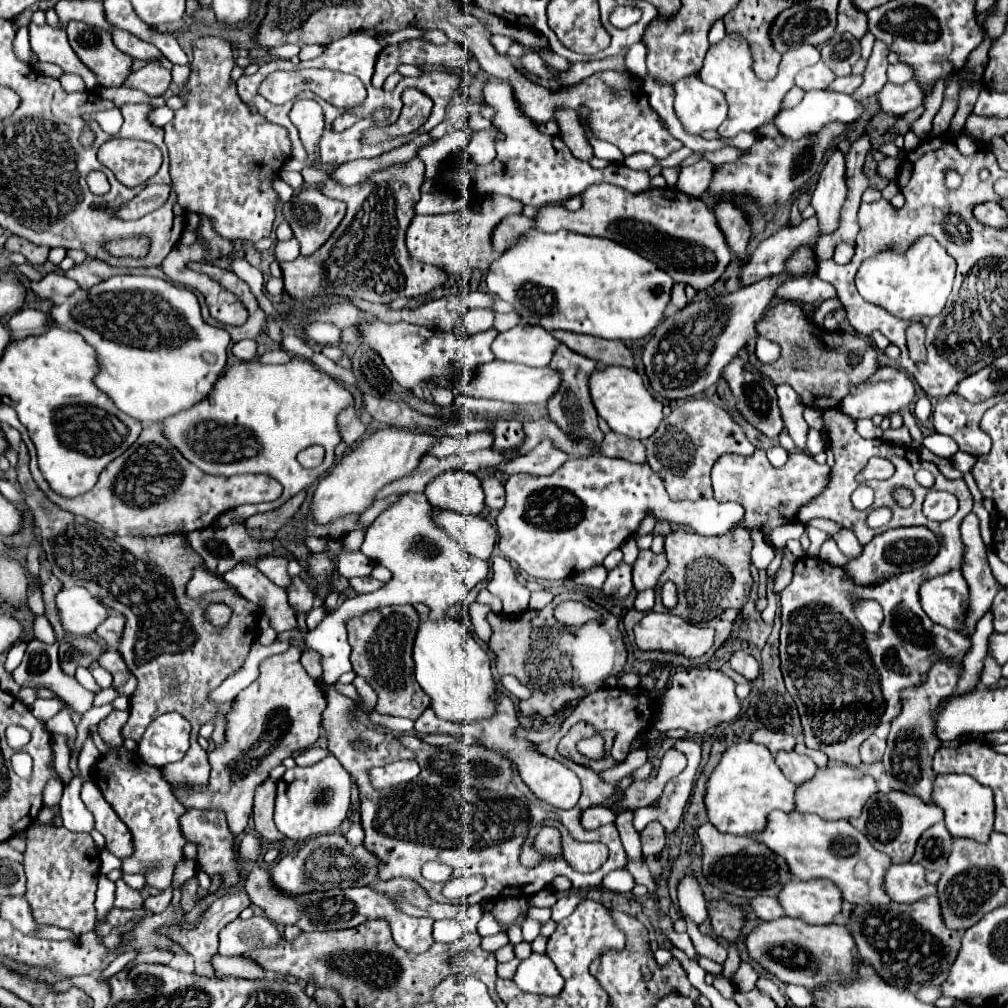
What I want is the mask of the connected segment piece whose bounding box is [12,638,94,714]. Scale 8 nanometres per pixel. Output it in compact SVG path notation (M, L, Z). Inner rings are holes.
M38 638L30 640L28 642L28 648L26 648L26 654L20 662L20 666L12 672L12 678L20 684L20 686L44 686L48 690L52 690L56 696L60 696L68 706L72 706L74 712L78 714L84 714L92 708L94 704L94 692L88 692L86 688L82 688L74 676L66 676L62 670L60 670L60 664L58 664L58 644L46 644Z

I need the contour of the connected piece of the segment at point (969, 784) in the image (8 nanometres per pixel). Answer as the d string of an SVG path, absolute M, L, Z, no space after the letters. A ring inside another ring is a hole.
M938 774L934 780L932 802L936 802L944 810L946 828L956 838L970 838L980 844L988 842L994 824L994 800L992 790L972 782L966 774Z

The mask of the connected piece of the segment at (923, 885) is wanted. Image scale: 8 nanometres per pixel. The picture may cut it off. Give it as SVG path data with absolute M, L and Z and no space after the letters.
M892 864L884 874L884 890L894 902L916 902L936 894L934 886L924 880L926 870L920 864Z

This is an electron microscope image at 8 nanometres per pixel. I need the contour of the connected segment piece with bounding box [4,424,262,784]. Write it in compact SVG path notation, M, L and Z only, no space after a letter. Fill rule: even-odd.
M6 424L6 438L10 442L10 446L18 452L18 464L16 464L16 472L18 472L18 482L22 492L26 494L26 504L32 508L36 526L40 528L40 538L42 538L42 548L46 554L46 562L50 564L52 574L64 584L64 586L82 586L86 588L92 596L96 596L100 602L104 602L104 606L108 606L114 612L120 612L126 618L126 628L124 628L124 636L120 640L120 654L126 662L126 666L132 670L132 674L138 678L138 688L134 690L134 694L130 696L130 718L122 730L124 738L132 738L132 740L140 740L142 732L148 728L148 722L156 720L156 716L166 714L166 712L182 712L182 716L192 724L192 744L190 750L186 752L186 756L180 762L168 764L164 766L164 778L170 784L206 784L208 782L208 774L210 774L210 766L208 766L208 758L206 758L206 750L202 750L196 744L198 738L198 728L206 722L214 724L214 746L220 746L224 742L224 734L226 734L226 716L232 710L232 702L226 704L214 704L210 700L210 692L214 688L218 688L222 684L222 680L226 676L230 676L232 672L236 672L242 662L246 660L250 646L256 640L256 634L260 632L258 628L258 620L262 614L262 608L258 604L252 604L250 600L246 600L244 596L240 596L236 590L228 588L228 590L218 590L212 594L206 594L206 602L204 600L194 600L186 594L186 584L192 580L194 570L198 566L202 566L204 570L206 564L204 560L192 552L186 544L184 544L184 536L180 534L166 534L166 536L158 536L158 538L134 538L134 536L114 536L112 532L104 530L102 526L98 526L96 522L90 522L82 516L76 516L72 512L62 510L60 506L56 506L54 502L50 502L44 492L36 486L30 470L28 470L28 450L26 444L20 436L18 430L14 430L12 426ZM214 600L214 602L226 602L232 608L232 618L230 618L230 626L226 626L224 630L216 630L212 628L206 620L204 620L204 606Z

